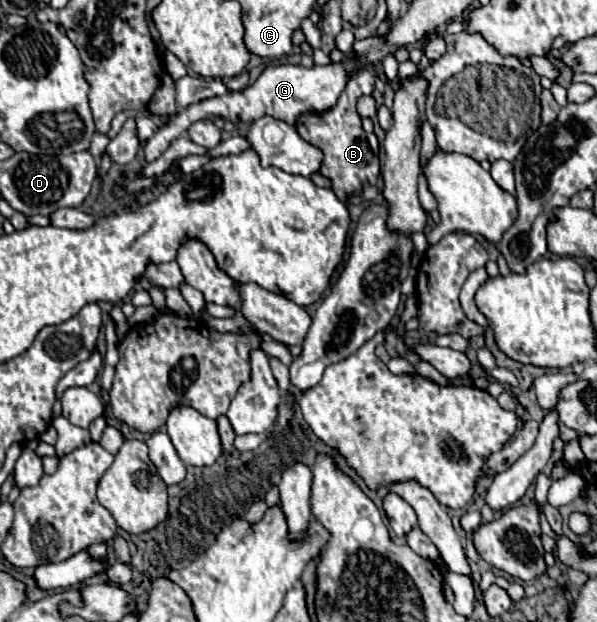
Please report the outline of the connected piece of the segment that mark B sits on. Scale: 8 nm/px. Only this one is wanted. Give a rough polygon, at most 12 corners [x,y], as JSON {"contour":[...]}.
{"contour":[[359,70],[327,112],[297,120],[303,140],[321,148],[321,174],[333,192],[379,178],[377,136],[361,126],[357,100],[375,88]]}

